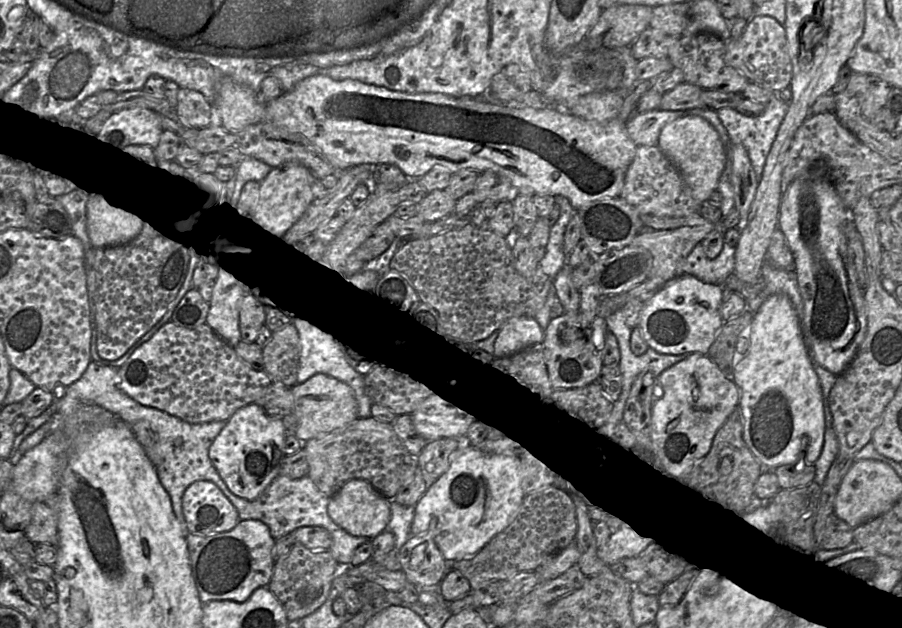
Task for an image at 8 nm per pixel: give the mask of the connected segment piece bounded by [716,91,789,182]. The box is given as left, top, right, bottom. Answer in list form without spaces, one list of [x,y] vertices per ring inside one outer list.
[[[773,91],[772,98],[765,105],[764,111],[758,116],[746,116],[734,108],[724,107],[716,110],[717,116],[727,132],[730,143],[741,144],[746,149],[758,182],[788,106],[789,101],[783,100],[783,94],[780,91]]]

